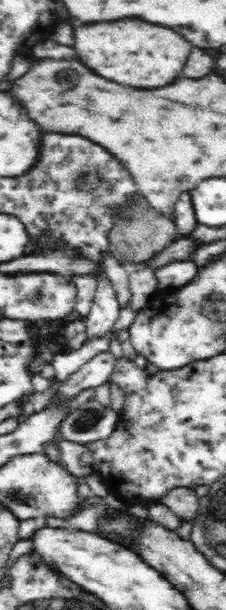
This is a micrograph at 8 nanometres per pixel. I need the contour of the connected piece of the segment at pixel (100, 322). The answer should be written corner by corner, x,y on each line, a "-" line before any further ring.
108,277
98,280
89,313
85,316
86,342
101,338
112,330
118,318
120,305

